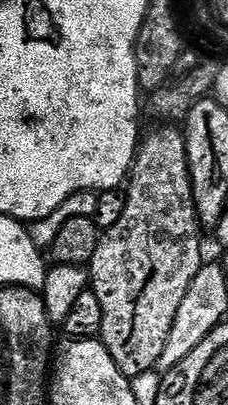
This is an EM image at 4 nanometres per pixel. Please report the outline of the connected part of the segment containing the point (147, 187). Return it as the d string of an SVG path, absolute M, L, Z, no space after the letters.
M177 127L165 128L169 129L153 129L140 138L131 166L129 190L123 193L123 213L113 227L100 234L95 255L87 266L92 291L99 295L99 304L103 307L99 340L107 347L111 359L115 359L119 371L130 379L157 369L157 357L163 355L163 343L167 342L179 303L203 264L203 227L197 219L189 160L185 154L185 134Z

